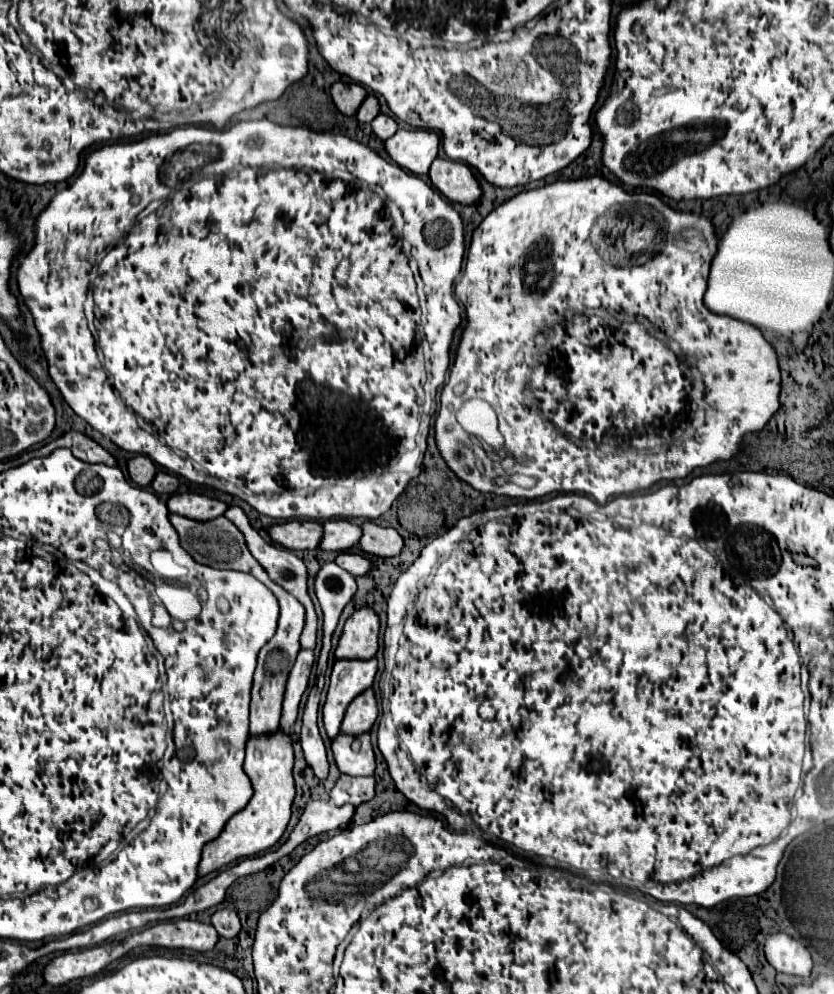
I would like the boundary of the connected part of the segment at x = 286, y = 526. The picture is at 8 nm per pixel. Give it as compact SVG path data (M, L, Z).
M289 520L269 526L271 542L289 550L313 550L321 542L321 524L313 520Z

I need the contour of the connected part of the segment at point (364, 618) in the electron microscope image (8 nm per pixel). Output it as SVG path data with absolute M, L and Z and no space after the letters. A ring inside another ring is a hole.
M371 608L357 610L343 628L335 658L347 660L369 660L375 656L379 644L379 618Z

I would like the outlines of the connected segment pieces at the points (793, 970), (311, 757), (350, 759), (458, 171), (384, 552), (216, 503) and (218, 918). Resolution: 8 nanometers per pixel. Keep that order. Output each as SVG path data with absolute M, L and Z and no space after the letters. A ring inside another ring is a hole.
M775 932L765 940L765 958L777 972L803 978L811 976L813 962L807 946L785 932Z
M307 704L305 706L301 728L301 747L313 774L319 780L325 780L327 772L329 772L329 762L327 762L323 738L319 736L319 728L317 728L317 706L319 704Z
M369 734L365 736L337 736L331 744L335 764L341 774L347 776L373 776L375 754L371 748Z
M435 158L429 168L433 186L451 202L473 204L481 196L481 186L467 164Z
M363 522L361 532L363 536L359 540L359 550L365 554L389 558L397 556L403 548L403 538L395 528L381 528L375 522Z
M187 492L187 494L173 494L167 500L167 508L171 514L179 514L197 522L207 522L221 516L227 510L227 504L215 498Z
M229 908L217 910L211 916L211 924L219 932L219 936L223 936L223 938L235 938L239 934L239 930L241 930L241 922L239 922L237 912L229 910Z

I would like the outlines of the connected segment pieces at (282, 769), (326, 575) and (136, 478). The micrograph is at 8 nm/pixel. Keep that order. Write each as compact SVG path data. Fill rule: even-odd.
M275 732L273 736L249 738L245 756L245 774L251 778L255 794L249 800L249 804L225 824L223 832L203 846L201 862L197 868L199 878L217 872L219 868L239 858L265 852L279 842L289 824L291 804L295 798L295 782L291 776L291 768L293 768L293 748L289 736L285 736L283 732Z
M335 562L325 564L315 576L315 596L323 610L323 650L329 652L331 634L337 628L337 620L343 608L351 602L357 590L355 578L339 568Z
M135 456L135 458L131 458L127 462L127 472L129 472L129 478L135 484L147 488L151 484L151 480L155 478L157 468L155 468L155 464L147 456Z

